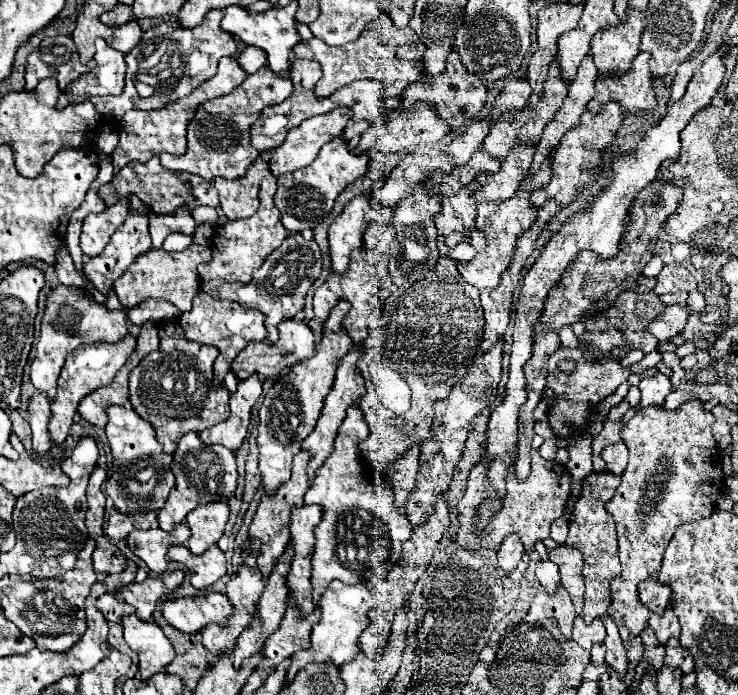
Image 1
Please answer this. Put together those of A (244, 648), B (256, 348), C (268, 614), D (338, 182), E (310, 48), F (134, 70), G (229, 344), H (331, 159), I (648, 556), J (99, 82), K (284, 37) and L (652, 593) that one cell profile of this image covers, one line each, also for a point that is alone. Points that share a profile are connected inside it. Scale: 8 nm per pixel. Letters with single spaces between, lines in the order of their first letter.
A C
B
D H
E
F
G
I
J
K
L

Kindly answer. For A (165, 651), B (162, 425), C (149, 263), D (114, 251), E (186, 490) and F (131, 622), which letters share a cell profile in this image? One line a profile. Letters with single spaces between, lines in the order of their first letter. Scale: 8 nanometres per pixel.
A F
B
C
D
E

